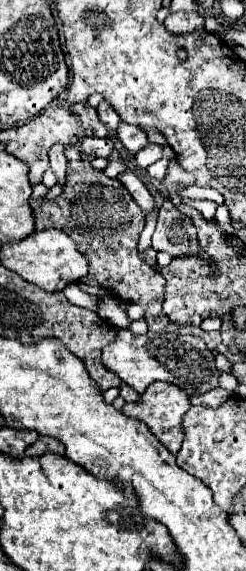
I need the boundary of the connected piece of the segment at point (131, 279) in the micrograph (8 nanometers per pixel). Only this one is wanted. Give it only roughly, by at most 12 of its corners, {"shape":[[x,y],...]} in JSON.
{"shape":[[118,179],[32,197],[36,229],[68,233],[88,257],[84,283],[142,305],[150,331],[172,325],[164,277],[138,255],[144,213]]}

